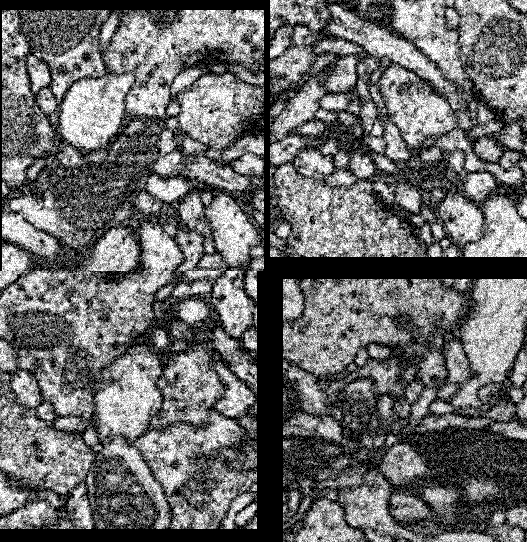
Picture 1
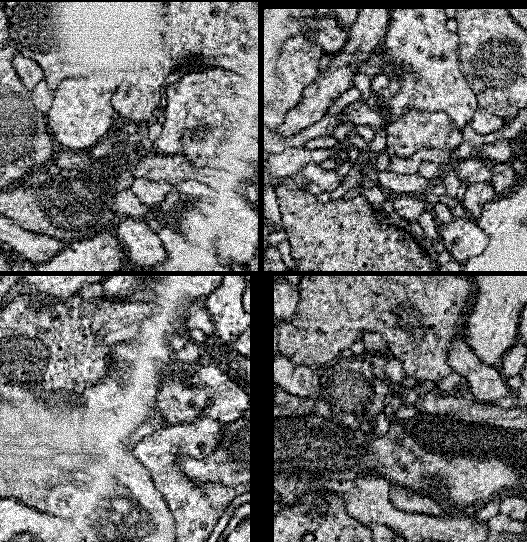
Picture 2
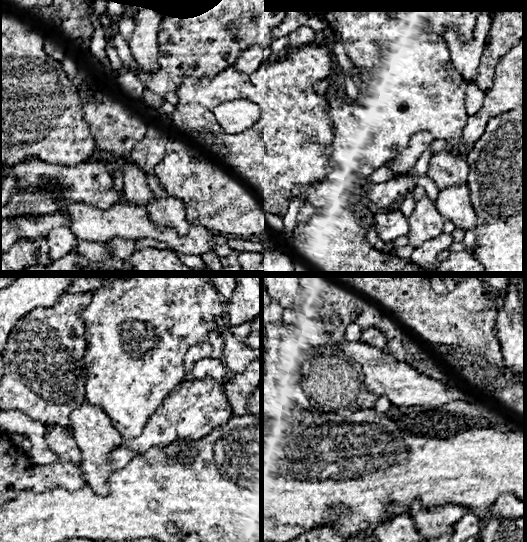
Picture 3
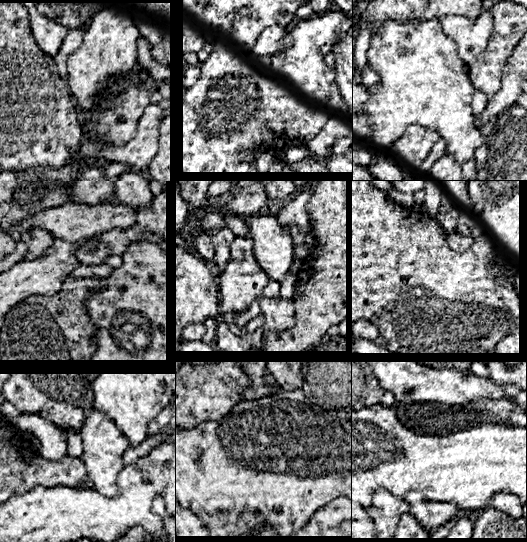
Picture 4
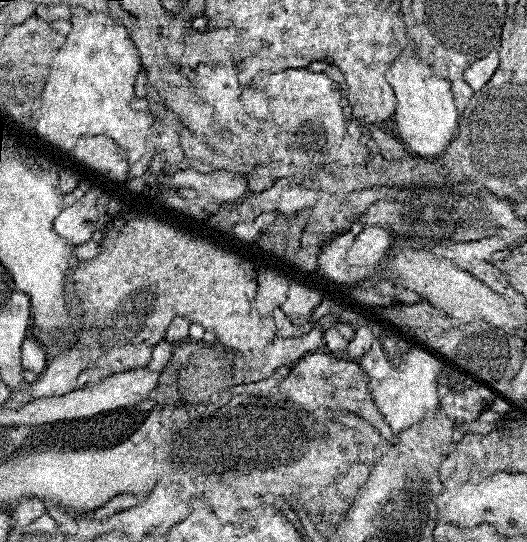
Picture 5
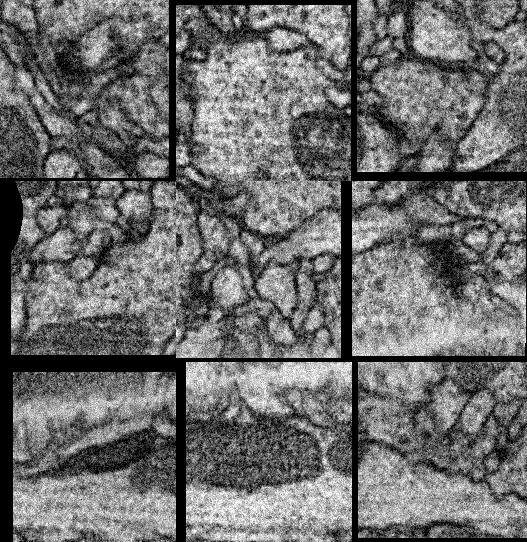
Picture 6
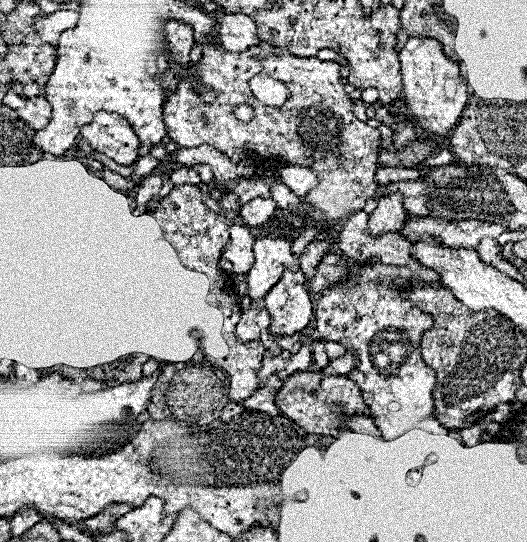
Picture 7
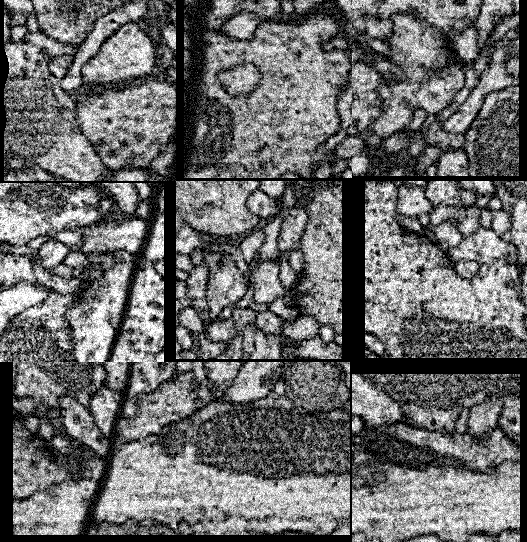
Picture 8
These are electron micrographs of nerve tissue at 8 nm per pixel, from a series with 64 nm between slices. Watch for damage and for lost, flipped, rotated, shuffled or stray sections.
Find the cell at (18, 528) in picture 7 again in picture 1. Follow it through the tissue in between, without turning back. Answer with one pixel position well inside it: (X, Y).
(526, 519)

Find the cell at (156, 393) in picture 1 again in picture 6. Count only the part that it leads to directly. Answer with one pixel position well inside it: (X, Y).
(399, 308)

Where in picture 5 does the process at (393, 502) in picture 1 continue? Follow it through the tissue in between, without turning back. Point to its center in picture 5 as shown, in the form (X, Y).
(120, 502)

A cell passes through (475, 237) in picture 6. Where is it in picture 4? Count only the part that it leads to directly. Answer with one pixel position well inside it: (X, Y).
(40, 240)

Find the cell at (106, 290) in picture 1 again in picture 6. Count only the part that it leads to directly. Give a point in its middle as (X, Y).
(480, 349)

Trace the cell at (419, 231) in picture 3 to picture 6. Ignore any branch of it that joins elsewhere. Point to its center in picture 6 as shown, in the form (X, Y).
(110, 186)

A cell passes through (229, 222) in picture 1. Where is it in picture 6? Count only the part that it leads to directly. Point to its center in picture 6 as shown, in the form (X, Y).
(227, 289)

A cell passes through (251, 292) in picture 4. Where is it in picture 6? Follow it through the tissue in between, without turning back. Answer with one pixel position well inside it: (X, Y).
(277, 282)

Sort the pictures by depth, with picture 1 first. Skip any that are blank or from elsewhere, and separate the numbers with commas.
1, 2, 5, 7, 4, 3, 8, 6

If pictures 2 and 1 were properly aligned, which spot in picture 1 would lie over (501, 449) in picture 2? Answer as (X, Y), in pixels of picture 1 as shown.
(506, 462)

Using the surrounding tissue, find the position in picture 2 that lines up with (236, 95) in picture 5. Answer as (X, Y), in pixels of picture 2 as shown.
(280, 77)

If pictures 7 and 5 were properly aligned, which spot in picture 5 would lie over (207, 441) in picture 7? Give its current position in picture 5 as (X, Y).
(215, 427)

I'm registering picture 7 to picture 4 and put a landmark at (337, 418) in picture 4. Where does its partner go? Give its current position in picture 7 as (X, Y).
(193, 432)

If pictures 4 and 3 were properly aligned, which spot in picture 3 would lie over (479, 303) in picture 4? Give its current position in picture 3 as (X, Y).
(457, 351)

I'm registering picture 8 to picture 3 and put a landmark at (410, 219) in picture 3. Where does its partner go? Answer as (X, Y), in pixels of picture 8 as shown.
(431, 192)

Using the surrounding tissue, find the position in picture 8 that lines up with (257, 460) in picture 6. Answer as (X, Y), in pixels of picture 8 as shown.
(257, 448)

